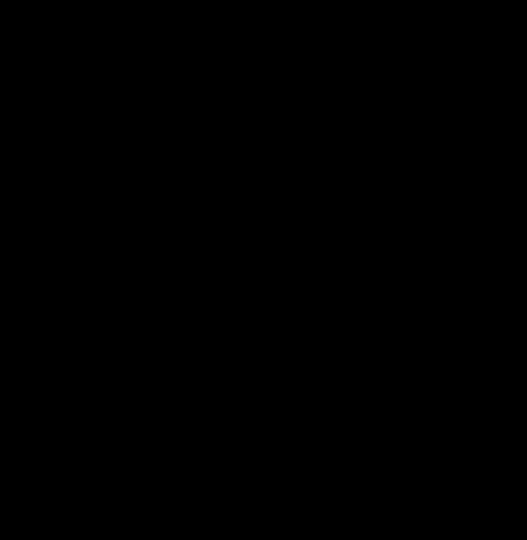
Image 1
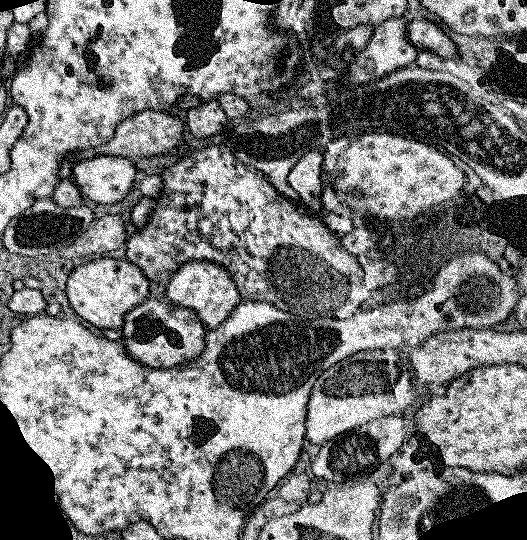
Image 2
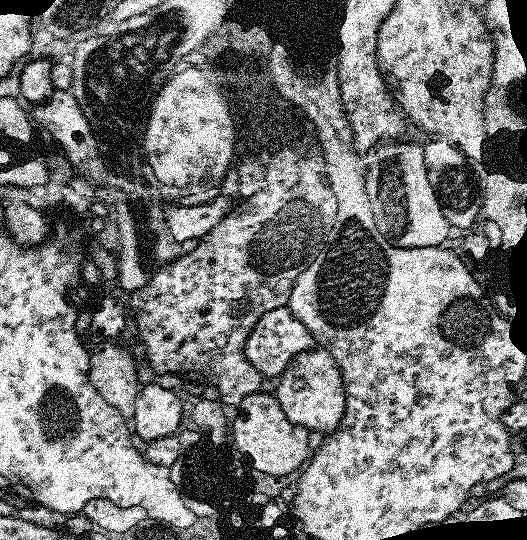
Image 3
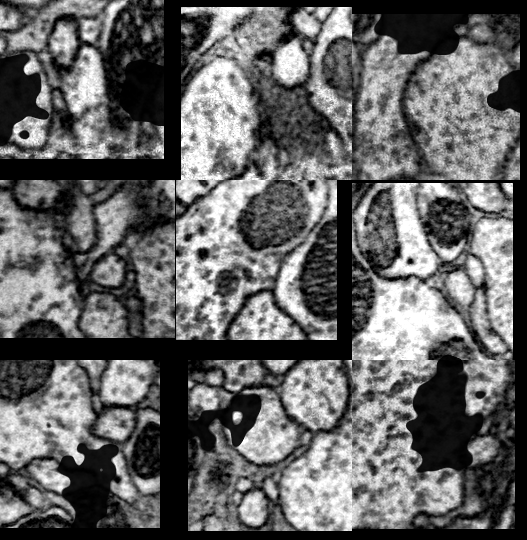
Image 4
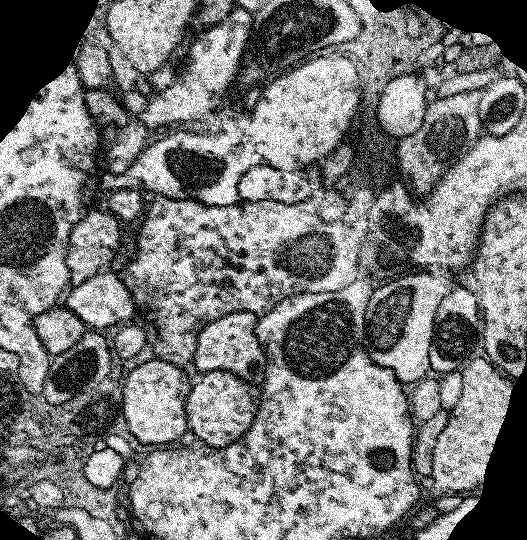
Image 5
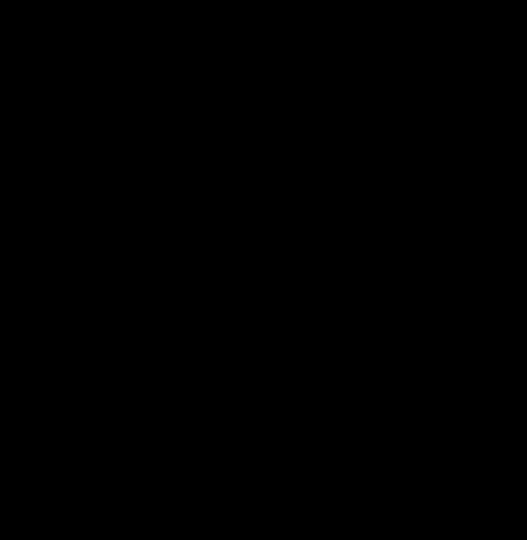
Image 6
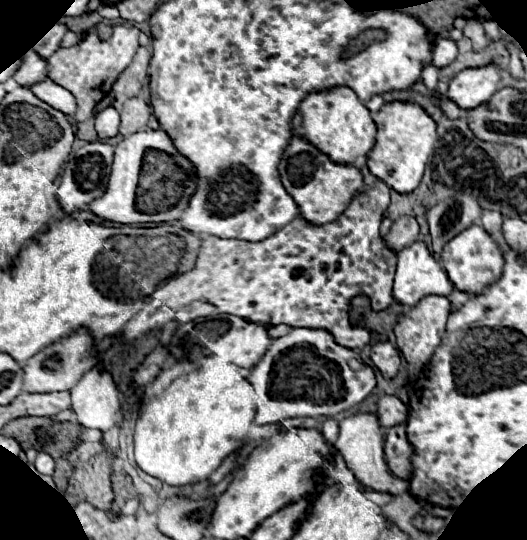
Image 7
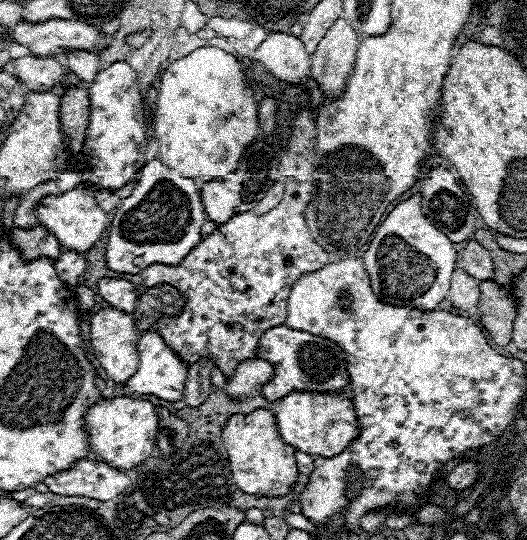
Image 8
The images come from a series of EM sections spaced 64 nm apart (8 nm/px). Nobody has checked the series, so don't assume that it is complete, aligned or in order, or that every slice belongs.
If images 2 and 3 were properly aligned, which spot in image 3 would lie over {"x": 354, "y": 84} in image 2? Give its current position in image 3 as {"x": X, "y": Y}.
{"x": 95, "y": 154}

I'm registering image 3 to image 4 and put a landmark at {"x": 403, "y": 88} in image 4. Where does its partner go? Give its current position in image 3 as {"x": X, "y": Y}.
{"x": 377, "y": 50}

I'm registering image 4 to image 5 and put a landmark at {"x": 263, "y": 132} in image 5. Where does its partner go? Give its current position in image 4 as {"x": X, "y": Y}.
{"x": 190, "y": 162}

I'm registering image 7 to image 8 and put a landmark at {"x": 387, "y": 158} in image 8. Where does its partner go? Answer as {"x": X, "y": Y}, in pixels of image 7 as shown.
{"x": 89, "y": 254}

